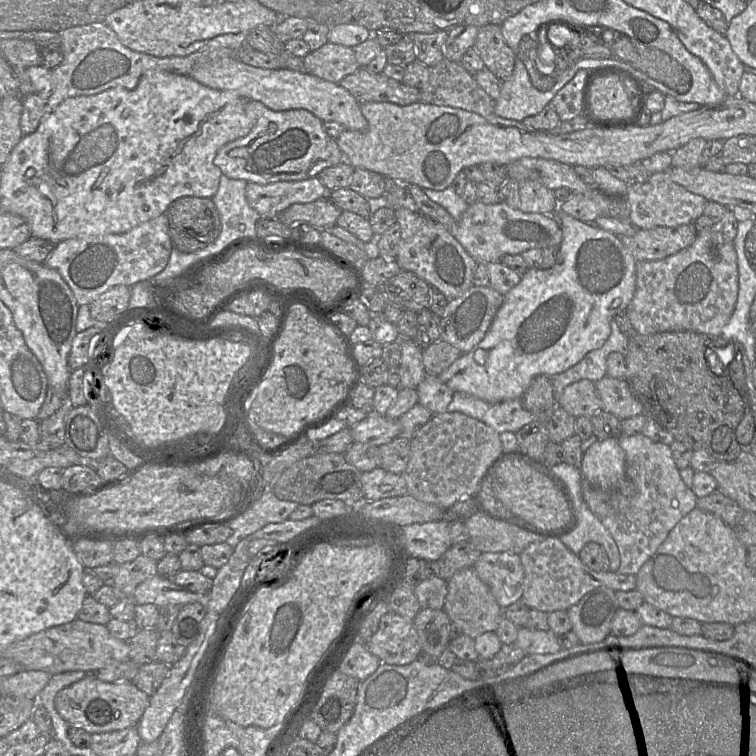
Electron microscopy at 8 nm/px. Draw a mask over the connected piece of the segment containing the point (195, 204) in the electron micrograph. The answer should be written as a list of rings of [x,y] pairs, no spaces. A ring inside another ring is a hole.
[[[183,196],[166,210],[172,248],[193,253],[212,244],[221,232],[219,212],[211,198]]]

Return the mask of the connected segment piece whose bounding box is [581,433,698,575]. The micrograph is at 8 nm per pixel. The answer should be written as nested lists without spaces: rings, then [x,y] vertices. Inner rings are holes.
[[[641,433],[632,436],[620,435],[618,443],[625,453],[627,480],[624,482],[624,486],[617,490],[603,491],[582,479],[581,490],[587,506],[610,532],[618,546],[620,566],[614,573],[636,575],[679,520],[697,506],[698,497],[682,480],[669,445],[652,441]]]

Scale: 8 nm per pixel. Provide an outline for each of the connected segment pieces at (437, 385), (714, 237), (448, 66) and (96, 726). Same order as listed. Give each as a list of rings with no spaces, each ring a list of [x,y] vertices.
[[[425,375],[416,387],[418,403],[426,407],[432,414],[447,411],[454,392],[439,379],[438,375]]]
[[[719,226],[705,228],[698,231],[695,241],[681,251],[661,260],[637,262],[636,289],[625,313],[634,332],[642,335],[673,331],[721,335],[734,311],[737,295],[738,266],[734,244],[725,240]]]
[[[442,59],[437,65],[429,67],[428,81],[419,90],[420,101],[423,103],[461,108],[481,116],[495,115],[495,100],[478,85],[473,75],[460,62]]]
[[[88,674],[85,678],[61,689],[55,696],[55,709],[71,727],[90,734],[113,732],[135,726],[148,706],[149,696],[131,681],[103,682]]]

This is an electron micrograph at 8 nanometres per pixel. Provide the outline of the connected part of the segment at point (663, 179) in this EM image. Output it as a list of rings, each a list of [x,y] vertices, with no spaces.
[[[666,172],[653,173],[647,182],[629,186],[626,201],[630,208],[630,222],[643,230],[692,224],[703,215],[707,203],[703,196],[675,183]]]

